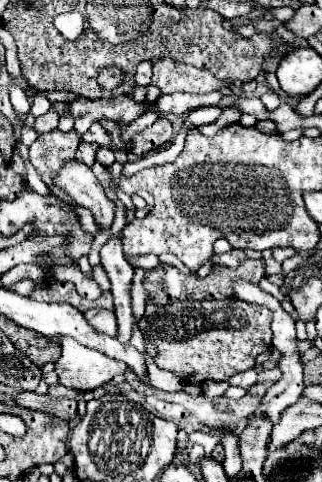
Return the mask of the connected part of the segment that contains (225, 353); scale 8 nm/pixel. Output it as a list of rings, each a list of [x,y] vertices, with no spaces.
[[[147,298],[145,314],[139,320],[139,330],[145,340],[157,348],[155,364],[173,372],[185,384],[203,384],[205,380],[229,380],[233,374],[255,366],[255,358],[271,346],[271,310],[259,304],[247,304],[243,300],[173,300],[173,304],[159,306]]]

